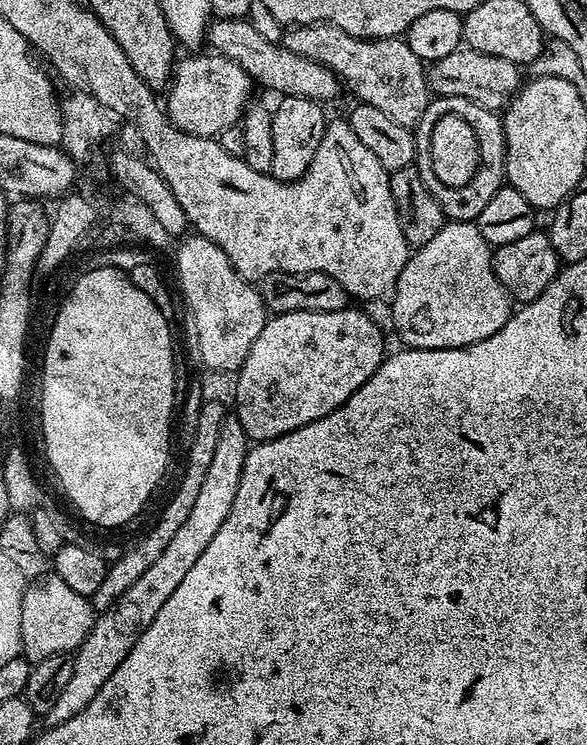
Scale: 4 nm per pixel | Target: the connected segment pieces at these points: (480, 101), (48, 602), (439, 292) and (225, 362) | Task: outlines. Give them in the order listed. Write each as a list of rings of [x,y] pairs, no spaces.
[[[461,46],[454,54],[446,54],[446,58],[431,61],[430,67],[427,69],[428,86],[436,96],[466,98],[478,106],[489,108],[491,112],[499,113],[508,107],[508,103],[520,91],[522,87],[520,72],[522,72],[521,65],[510,62],[510,58],[494,58],[490,54],[482,54],[481,52],[475,52],[473,48]]]
[[[48,570],[40,580],[25,589],[22,602],[20,643],[29,661],[39,662],[54,654],[68,654],[79,648],[92,629],[97,613],[89,597],[78,594],[58,578],[55,571]]]
[[[454,220],[445,223],[444,228],[438,230],[438,234],[434,234],[434,238],[430,238],[430,242],[426,242],[409,255],[406,266],[402,266],[402,274],[398,276],[396,293],[390,297],[391,304],[392,324],[396,327],[397,334],[405,340],[403,343],[409,348],[465,348],[474,342],[482,342],[482,338],[490,338],[490,334],[498,334],[498,330],[502,330],[502,326],[506,326],[506,322],[514,311],[512,297],[502,286],[502,282],[498,282],[492,269],[492,248],[486,242],[486,238],[482,238],[478,226],[471,220]]]
[[[188,234],[179,244],[176,272],[180,275],[181,290],[192,296],[188,308],[192,311],[192,324],[200,343],[200,360],[216,372],[235,373],[242,366],[246,354],[250,354],[254,338],[262,334],[266,319],[264,300],[257,285],[240,276],[220,247],[205,236]]]

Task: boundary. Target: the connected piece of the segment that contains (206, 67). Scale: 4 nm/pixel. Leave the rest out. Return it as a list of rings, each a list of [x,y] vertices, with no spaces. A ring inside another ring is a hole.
[[[200,54],[185,55],[188,57],[185,60],[183,57],[175,65],[171,81],[166,89],[166,95],[168,95],[166,113],[175,128],[181,128],[183,132],[188,132],[192,136],[210,136],[216,138],[219,137],[222,130],[237,127],[238,121],[244,115],[245,108],[250,103],[248,95],[251,94],[252,88],[254,89],[254,81],[251,76],[246,74],[246,70],[242,70],[242,66],[230,62],[230,58],[215,54],[207,54],[208,56],[196,55]]]

